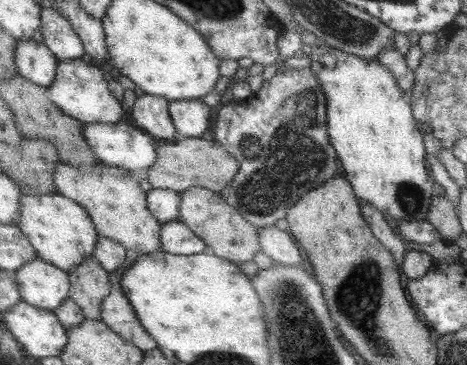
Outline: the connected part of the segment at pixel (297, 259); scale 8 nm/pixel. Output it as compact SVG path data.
M274 226L262 227L260 245L265 254L281 264L303 266L307 262L303 250L289 231L279 230Z

